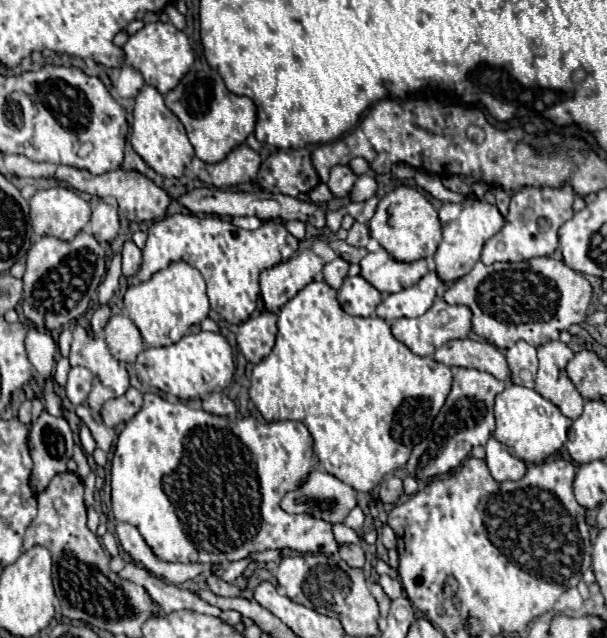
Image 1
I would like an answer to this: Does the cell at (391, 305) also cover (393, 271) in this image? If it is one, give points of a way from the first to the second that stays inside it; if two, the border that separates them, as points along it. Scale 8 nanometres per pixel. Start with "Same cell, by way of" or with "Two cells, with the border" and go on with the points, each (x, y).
Two cells, with the border (384, 294), (393, 294), (396, 292), (401, 292), (404, 288), (409, 288), (410, 286), (417, 284), (417, 281), (420, 281), (431, 269)

